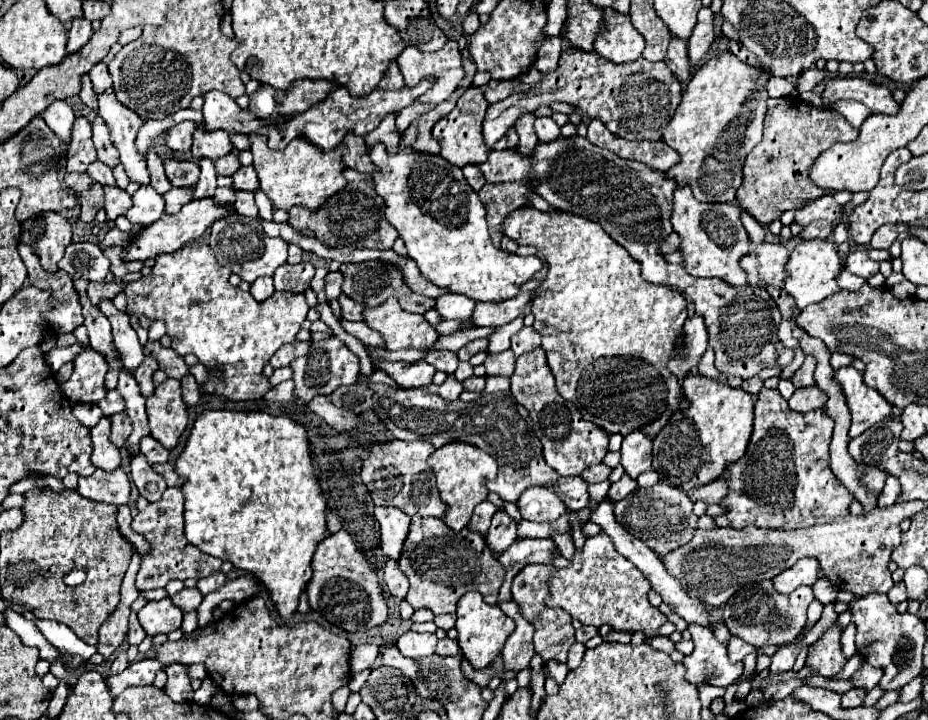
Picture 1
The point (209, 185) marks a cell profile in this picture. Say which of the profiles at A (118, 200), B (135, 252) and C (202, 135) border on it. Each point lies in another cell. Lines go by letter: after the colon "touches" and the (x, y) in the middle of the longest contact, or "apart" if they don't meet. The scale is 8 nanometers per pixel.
A: apart
B: touches (203, 197)
C: touches (206, 157)

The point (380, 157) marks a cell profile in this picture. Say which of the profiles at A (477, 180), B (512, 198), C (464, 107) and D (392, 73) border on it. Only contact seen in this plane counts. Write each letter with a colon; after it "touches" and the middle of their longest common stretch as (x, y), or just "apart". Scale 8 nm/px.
A: touches (467, 182)
B: touches (486, 221)
C: touches (449, 162)
D: apart

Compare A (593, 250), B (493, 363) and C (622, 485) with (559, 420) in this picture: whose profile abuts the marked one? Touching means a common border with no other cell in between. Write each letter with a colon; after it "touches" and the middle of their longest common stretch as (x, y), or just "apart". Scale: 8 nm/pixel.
A: touches (565, 399)
B: touches (514, 367)
C: apart

